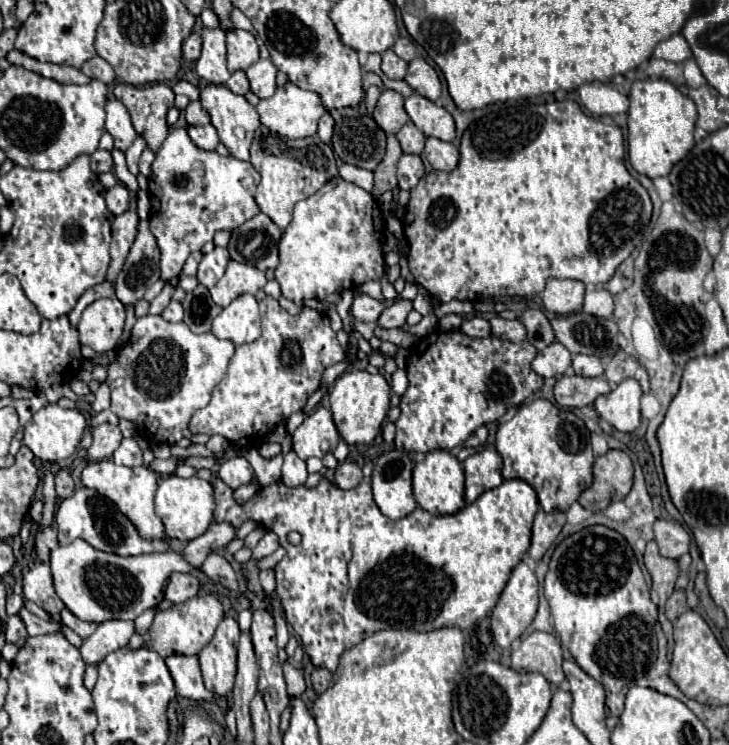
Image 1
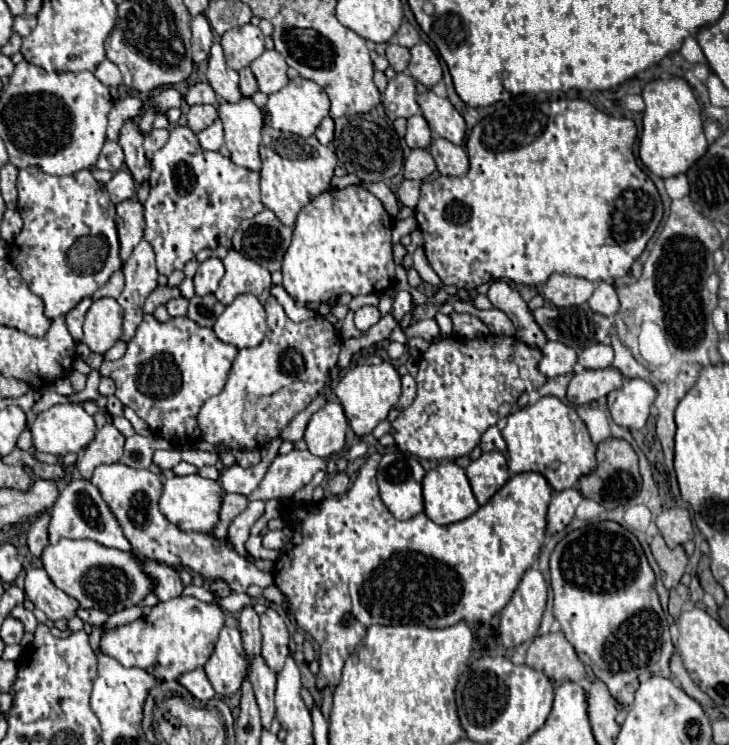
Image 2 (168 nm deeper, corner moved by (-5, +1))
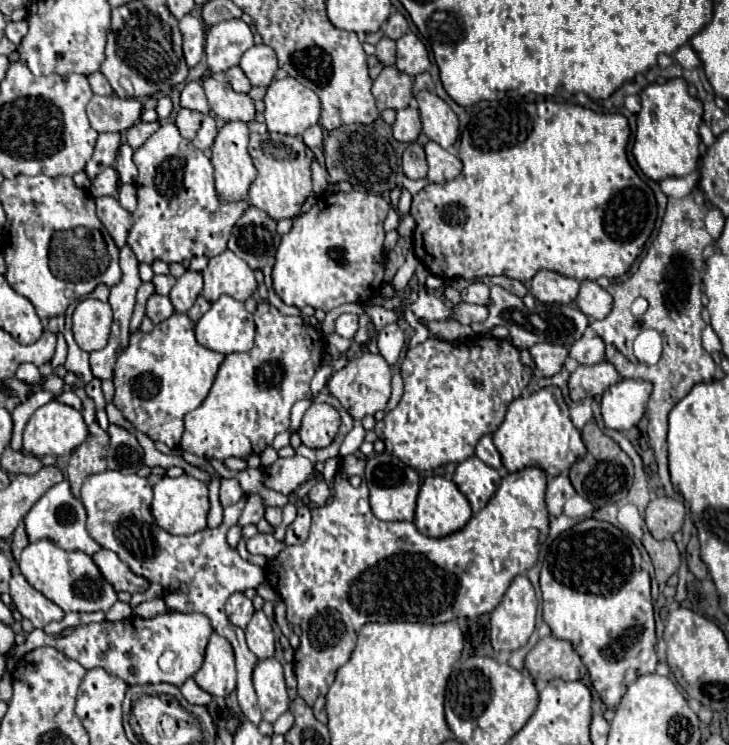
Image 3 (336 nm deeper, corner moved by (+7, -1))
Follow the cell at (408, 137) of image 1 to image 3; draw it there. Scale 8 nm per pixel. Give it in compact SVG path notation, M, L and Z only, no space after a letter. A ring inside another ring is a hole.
M412 106L398 110L396 112L396 122L394 122L392 130L394 130L394 138L398 142L404 142L404 144L416 142L418 136L420 136L420 132L422 132L418 110L412 108Z

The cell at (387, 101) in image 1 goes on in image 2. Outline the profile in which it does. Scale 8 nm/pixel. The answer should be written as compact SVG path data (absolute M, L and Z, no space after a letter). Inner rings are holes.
M398 72L392 80L388 80L382 104L392 120L418 114L420 106L416 104L416 80L406 72Z

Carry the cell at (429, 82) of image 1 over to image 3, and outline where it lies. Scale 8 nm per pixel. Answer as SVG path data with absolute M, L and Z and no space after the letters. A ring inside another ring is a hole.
M404 34L398 42L398 60L396 60L396 68L408 76L418 76L422 72L428 72L430 68L430 60L428 60L428 52L426 46L412 34Z

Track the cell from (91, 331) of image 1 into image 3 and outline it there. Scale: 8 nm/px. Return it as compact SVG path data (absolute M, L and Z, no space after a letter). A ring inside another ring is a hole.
M88 298L80 302L72 316L74 340L84 352L100 350L108 344L112 326L112 308L108 302Z

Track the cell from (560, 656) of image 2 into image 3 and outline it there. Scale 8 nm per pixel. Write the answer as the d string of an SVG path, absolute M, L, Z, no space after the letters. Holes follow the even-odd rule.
M554 636L538 640L538 644L528 652L524 666L532 674L532 678L544 682L554 678L580 680L580 670L584 668L582 660L572 650L572 644Z

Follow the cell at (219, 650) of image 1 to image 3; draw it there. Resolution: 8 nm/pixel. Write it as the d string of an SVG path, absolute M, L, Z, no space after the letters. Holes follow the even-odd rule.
M216 632L210 636L202 668L194 674L196 684L212 696L228 696L236 688L234 654L228 640Z

